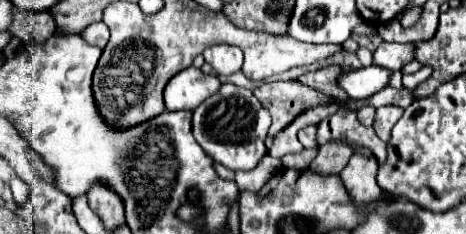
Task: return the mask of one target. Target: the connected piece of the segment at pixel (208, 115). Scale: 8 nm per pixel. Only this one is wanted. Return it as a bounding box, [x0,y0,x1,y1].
[192,84,270,170]

